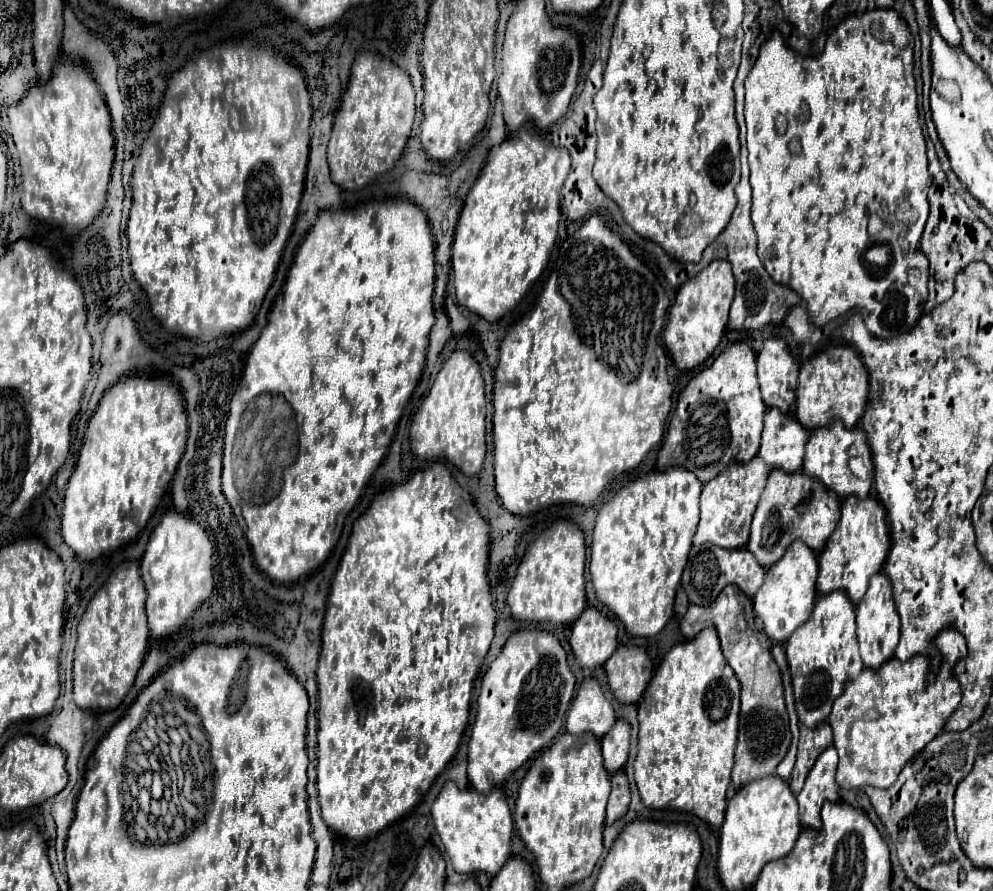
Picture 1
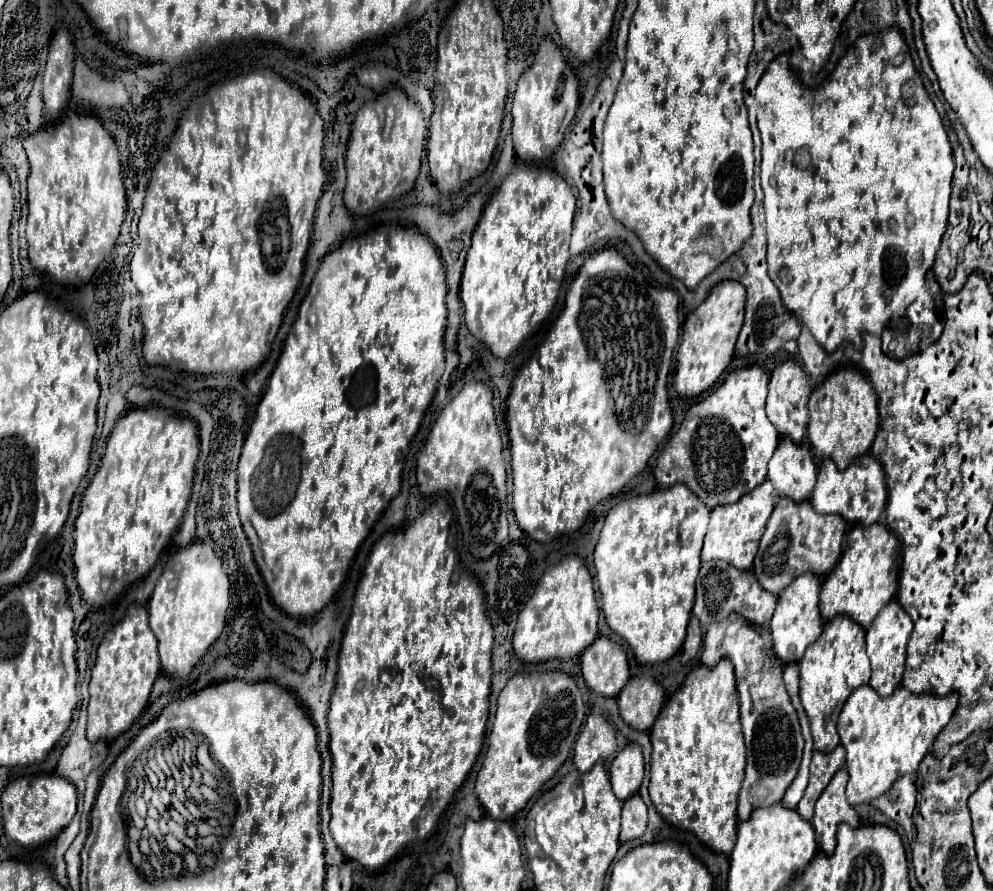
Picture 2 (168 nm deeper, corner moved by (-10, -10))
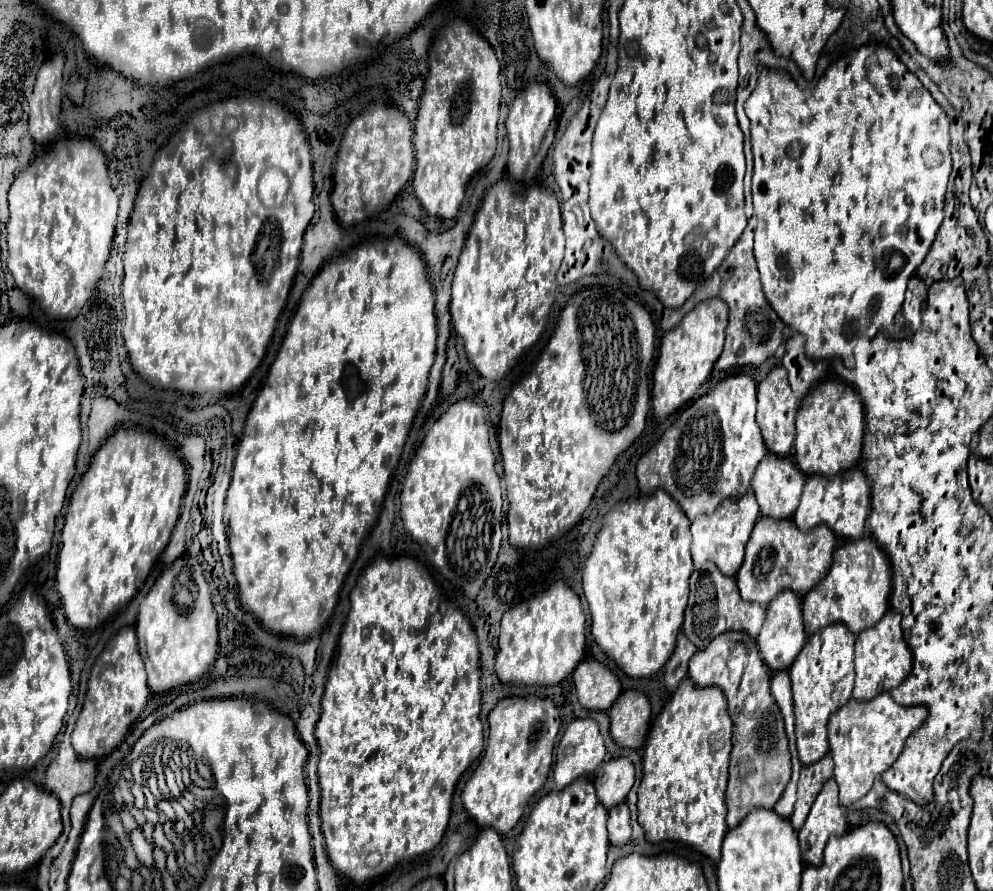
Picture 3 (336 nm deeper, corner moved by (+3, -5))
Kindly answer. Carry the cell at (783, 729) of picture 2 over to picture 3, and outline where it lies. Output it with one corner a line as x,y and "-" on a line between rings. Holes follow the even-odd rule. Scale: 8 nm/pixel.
723,632
719,634
705,650
697,650
689,664
689,678
699,686
719,686
725,692
729,716
733,720
733,752
731,752
731,766
729,766
729,784
727,784
727,826
735,828
753,808
773,808
779,796
785,790
785,784
791,776
791,758
787,748
787,734
783,728
783,716
779,706
775,704
769,692
771,670
763,664
759,656
759,648
755,638
747,636
747,632

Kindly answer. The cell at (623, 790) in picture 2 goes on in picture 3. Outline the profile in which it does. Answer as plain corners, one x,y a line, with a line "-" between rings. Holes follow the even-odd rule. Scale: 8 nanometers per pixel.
627,756
611,758
603,764
603,768
595,774
595,790
605,808
613,808
615,804
625,802
635,780
633,762

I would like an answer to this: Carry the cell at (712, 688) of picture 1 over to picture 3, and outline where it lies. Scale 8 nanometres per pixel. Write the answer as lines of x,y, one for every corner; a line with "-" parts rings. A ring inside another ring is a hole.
689,678
679,684
675,694
663,706
661,714
655,718
645,746
643,746
643,778
639,786
639,822
645,828
649,842
659,840
681,840
701,854
709,856
713,862
721,858
721,842
727,834
725,824
725,786
727,768
731,754
731,730
733,722
727,714
725,694
717,686
699,688

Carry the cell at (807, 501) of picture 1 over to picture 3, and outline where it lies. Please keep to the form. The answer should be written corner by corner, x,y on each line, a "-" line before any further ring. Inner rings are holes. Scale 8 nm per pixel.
761,516
751,532
745,548
745,560
737,572
737,584
743,600
767,606
785,588
791,588
799,596
807,594
827,574
833,548
835,534
827,526
801,530
791,518
767,520
767,516

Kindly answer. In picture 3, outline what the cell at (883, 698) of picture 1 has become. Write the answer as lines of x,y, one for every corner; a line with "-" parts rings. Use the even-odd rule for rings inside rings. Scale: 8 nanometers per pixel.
883,692
869,702
851,700
831,716
827,724
829,750
835,762
835,780
843,806
851,806
869,792
875,778
891,768
895,756
903,750
903,740
907,740
923,720
927,720
927,708
903,708
901,704
895,704
889,692

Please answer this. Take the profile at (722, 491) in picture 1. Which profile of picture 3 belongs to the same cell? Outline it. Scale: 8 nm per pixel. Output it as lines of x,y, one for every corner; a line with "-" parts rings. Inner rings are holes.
749,490
741,498
727,498
719,508
709,516
703,514
691,522
691,536
693,536
693,546
691,546
691,556
695,568
701,568
703,562
711,560
717,564
717,568
727,574
735,576
745,554
745,544
751,536
751,530
759,518
759,504
755,504
755,494

